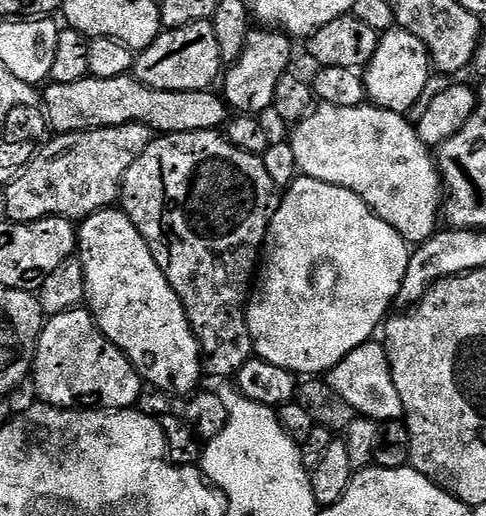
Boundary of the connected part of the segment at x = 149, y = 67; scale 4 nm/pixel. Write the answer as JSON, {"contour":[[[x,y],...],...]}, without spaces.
{"contour":[[[209,20],[163,30],[156,38],[156,42],[152,42],[152,46],[137,53],[132,69],[134,77],[144,86],[152,86],[152,90],[196,90],[197,92],[207,91],[213,85],[210,83],[214,79],[217,81],[223,72],[220,42],[216,42],[216,30]]]}

